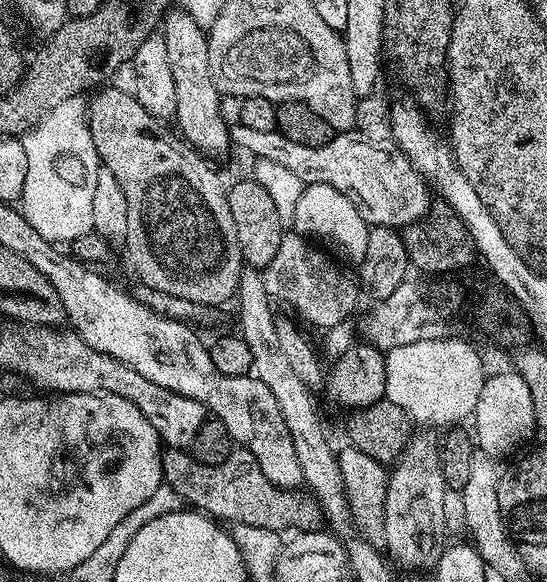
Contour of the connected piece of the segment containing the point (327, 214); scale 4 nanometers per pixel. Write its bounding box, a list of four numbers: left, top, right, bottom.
[291,184,370,264]

